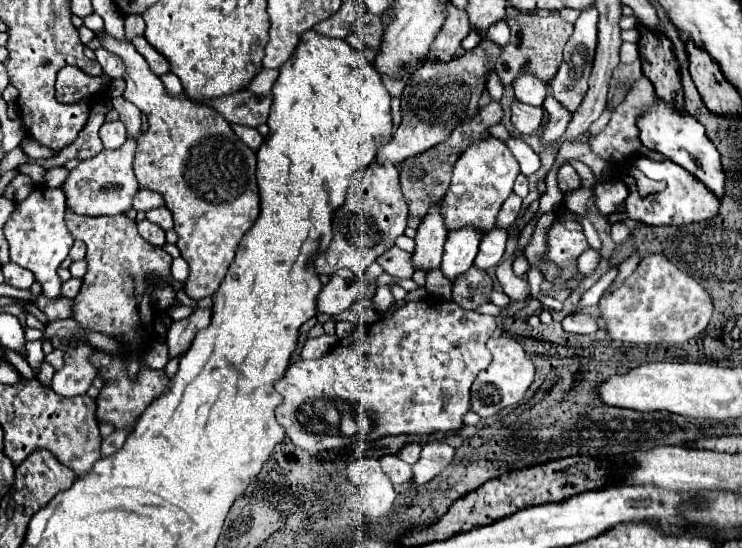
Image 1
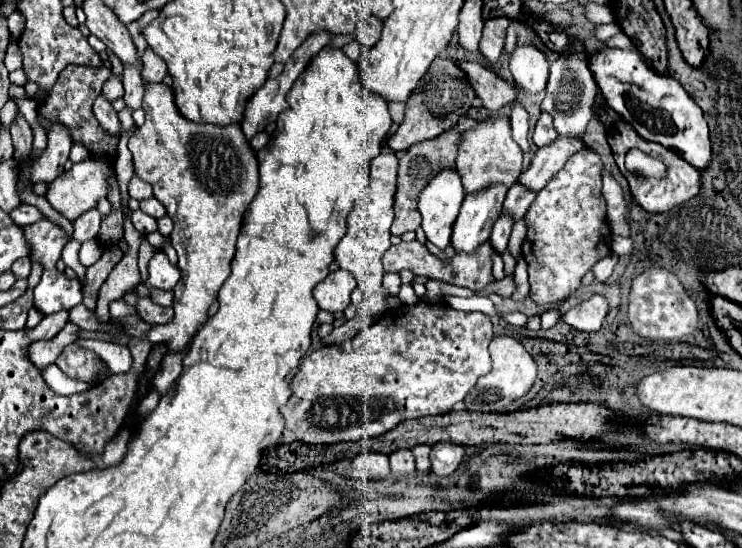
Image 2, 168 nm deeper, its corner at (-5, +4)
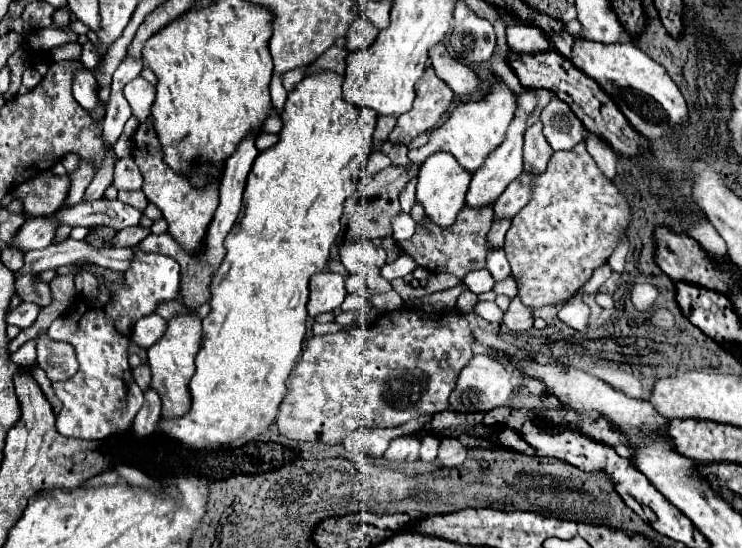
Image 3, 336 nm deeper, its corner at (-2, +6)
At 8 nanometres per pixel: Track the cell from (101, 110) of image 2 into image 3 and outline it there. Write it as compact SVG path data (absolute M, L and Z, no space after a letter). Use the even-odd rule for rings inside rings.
M79 71L75 73L75 79L73 79L73 97L77 99L77 103L81 107L85 107L87 111L91 109L97 109L99 107L99 87L97 87L97 81L93 77L91 71Z

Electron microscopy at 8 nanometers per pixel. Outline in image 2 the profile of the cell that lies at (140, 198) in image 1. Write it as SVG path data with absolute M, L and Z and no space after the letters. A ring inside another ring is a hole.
M134 175L128 183L128 195L132 199L138 199L138 201L148 199L148 197L152 197L152 187L146 181L142 181L138 175Z

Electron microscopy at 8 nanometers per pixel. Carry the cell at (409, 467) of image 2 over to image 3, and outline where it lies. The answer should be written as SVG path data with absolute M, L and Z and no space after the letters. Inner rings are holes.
M403 435L389 443L389 449L385 451L387 461L399 461L399 463L413 463L419 459L419 437Z

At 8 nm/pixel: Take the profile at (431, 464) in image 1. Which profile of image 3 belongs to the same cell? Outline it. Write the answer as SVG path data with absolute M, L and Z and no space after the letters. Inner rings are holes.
M455 437L441 439L437 459L443 467L457 467L465 461L465 457L467 457L467 447L459 439L455 439Z

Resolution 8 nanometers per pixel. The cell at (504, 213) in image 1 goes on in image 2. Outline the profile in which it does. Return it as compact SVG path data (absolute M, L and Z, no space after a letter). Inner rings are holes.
M500 215L500 219L494 223L492 235L490 235L490 243L492 243L492 249L496 253L504 255L506 245L508 245L508 237L510 237L510 231L512 231L512 217Z

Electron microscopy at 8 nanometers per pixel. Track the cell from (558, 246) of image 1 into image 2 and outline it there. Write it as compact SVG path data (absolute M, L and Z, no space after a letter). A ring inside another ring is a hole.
M584 147L574 153L562 171L536 195L524 215L528 233L522 243L522 257L528 263L530 299L538 305L568 299L580 287L580 279L586 271L610 253L612 231L606 221L606 201L600 191L600 173L600 155Z

